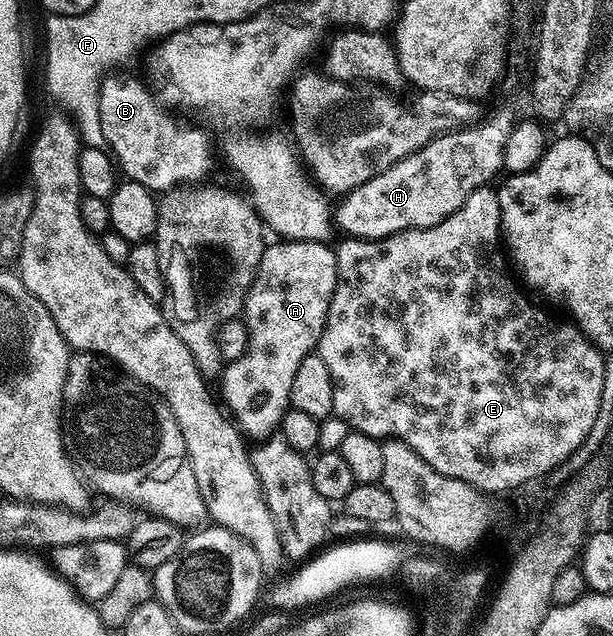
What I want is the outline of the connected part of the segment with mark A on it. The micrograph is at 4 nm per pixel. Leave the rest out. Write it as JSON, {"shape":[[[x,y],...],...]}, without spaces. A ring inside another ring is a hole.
{"shape":[[[271,242],[263,253],[254,283],[246,295],[244,304],[244,326],[248,336],[246,352],[239,359],[229,360],[220,373],[222,399],[226,402],[225,410],[232,416],[233,422],[251,440],[254,438],[254,441],[261,441],[275,434],[282,426],[284,413],[291,410],[290,394],[296,369],[300,369],[300,361],[304,361],[304,357],[315,354],[326,324],[330,302],[338,284],[338,256],[331,248],[329,251],[326,243],[274,242],[278,243]]]}

